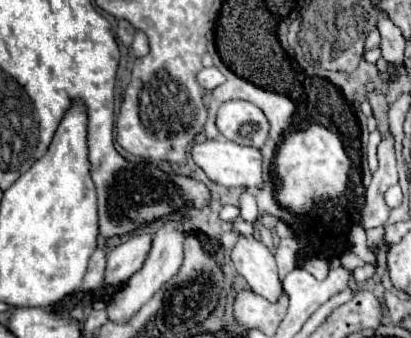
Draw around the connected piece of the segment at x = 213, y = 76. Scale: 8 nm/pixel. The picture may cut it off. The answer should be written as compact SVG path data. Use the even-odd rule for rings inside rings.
M205 68L197 74L197 82L205 88L205 90L213 90L217 88L221 82L225 82L225 76L217 70L217 68Z

